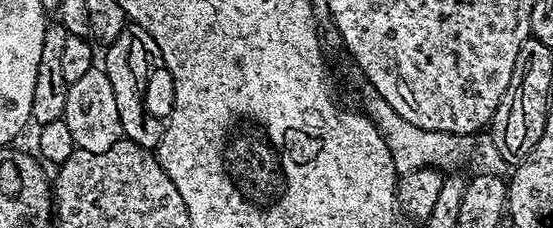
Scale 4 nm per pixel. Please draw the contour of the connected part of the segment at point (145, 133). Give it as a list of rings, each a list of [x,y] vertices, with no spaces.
[[[125,28],[117,40],[106,47],[107,55],[102,55],[101,66],[109,76],[109,84],[113,84],[113,97],[117,99],[117,116],[121,116],[123,138],[140,145],[141,148],[154,151],[163,139],[162,121],[147,115],[147,106],[143,101],[147,98],[147,65],[159,49],[145,30]]]

